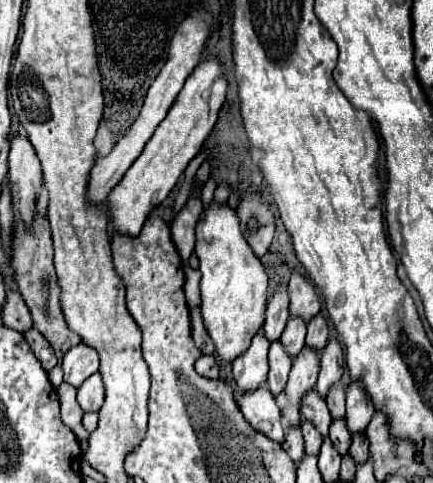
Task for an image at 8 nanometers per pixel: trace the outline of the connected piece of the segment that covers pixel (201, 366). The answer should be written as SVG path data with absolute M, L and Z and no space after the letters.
M200 356L196 360L196 372L204 378L218 378L218 366L214 356Z

